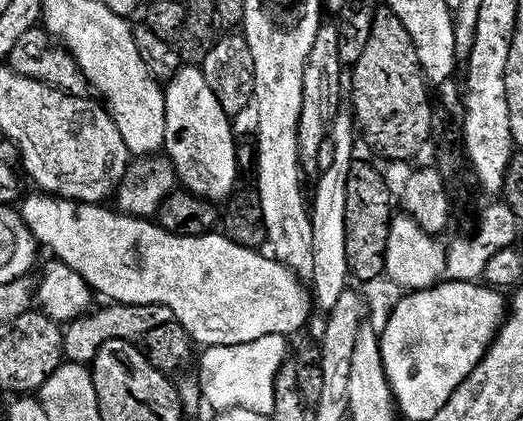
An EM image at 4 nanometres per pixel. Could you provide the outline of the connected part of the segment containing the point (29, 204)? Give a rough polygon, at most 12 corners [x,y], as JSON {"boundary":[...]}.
{"boundary":[[43,192],[43,249],[119,305],[158,303],[201,347],[290,338],[314,300],[218,232]]}

